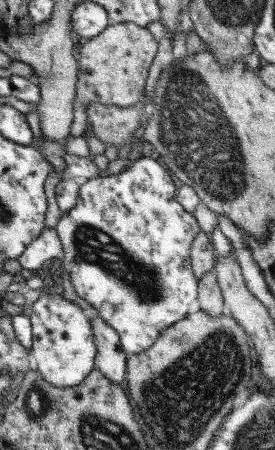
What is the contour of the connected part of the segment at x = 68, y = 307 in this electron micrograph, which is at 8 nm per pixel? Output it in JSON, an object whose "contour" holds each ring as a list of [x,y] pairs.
{"contour":[[[51,289],[37,299],[30,314],[32,323],[31,356],[34,369],[57,387],[81,385],[96,369],[97,345],[92,319],[81,305],[65,299],[58,289]]]}

